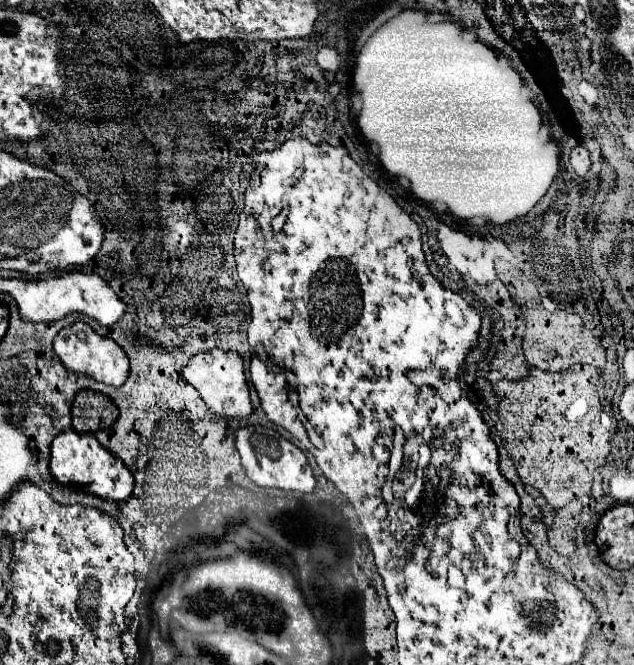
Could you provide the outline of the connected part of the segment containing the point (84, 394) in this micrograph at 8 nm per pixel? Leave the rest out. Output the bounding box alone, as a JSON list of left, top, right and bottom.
[71,389,117,433]

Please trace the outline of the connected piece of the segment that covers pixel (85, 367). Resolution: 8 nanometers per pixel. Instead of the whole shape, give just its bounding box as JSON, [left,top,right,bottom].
[53,321,129,387]

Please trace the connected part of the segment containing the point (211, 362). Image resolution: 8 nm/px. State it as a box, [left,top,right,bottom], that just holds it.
[183,349,251,417]

